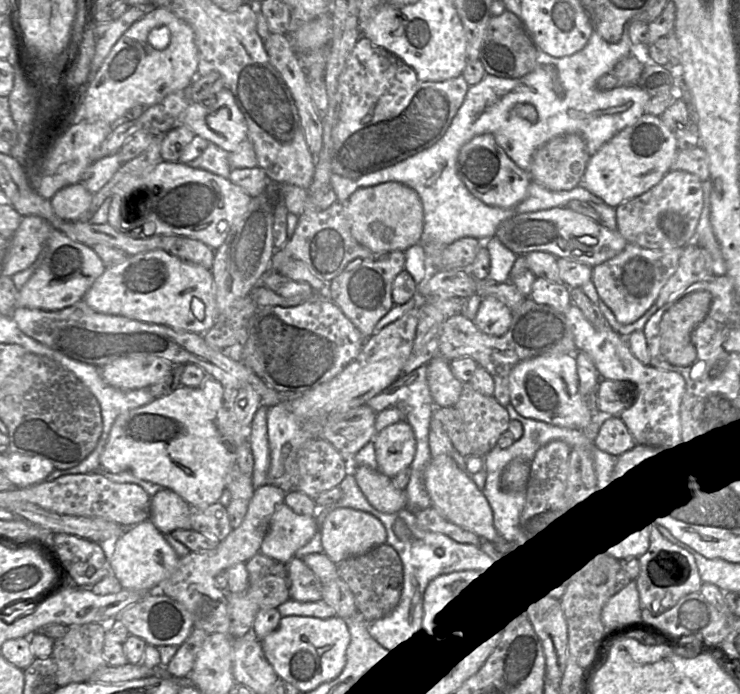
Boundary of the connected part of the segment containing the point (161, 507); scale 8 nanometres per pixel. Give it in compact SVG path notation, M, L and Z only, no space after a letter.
M162 488L151 497L149 520L164 535L177 529L191 529L190 505L172 490Z

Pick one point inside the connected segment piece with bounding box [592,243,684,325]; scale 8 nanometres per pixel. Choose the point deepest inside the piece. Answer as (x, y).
(629, 284)

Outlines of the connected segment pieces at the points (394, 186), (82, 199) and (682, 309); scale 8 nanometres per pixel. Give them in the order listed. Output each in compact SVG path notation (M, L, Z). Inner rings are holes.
M392 181L360 188L350 196L345 208L353 237L372 252L404 252L420 243L423 205L417 192L405 184Z
M75 183L60 189L50 200L55 214L67 221L77 221L92 203L93 194L82 184Z
M697 291L687 295L672 306L660 322L661 353L674 366L689 366L696 359L696 349L691 342L693 329L706 317L712 303L708 291Z

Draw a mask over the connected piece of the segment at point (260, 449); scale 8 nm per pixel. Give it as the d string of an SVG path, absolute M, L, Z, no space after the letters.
M260 406L249 428L249 443L254 458L252 474L254 489L267 484L267 472L270 465L270 451L267 427L267 406Z

